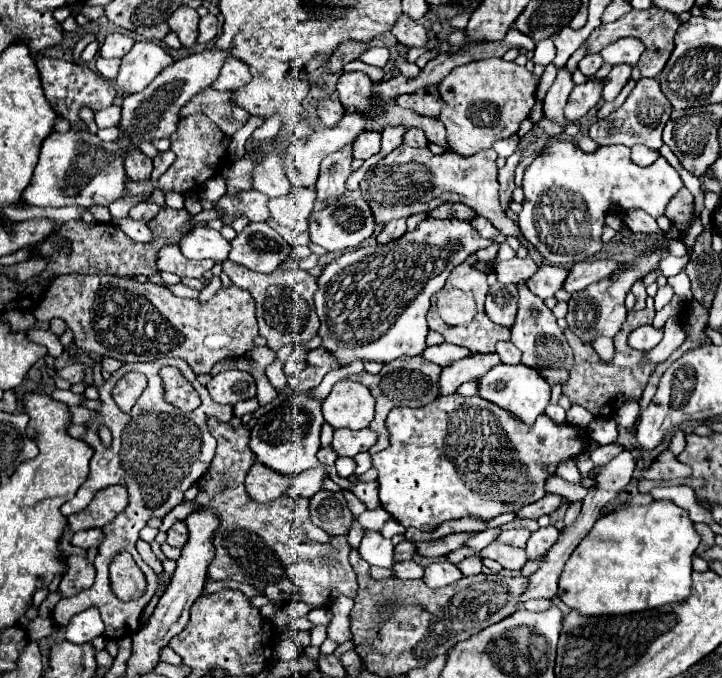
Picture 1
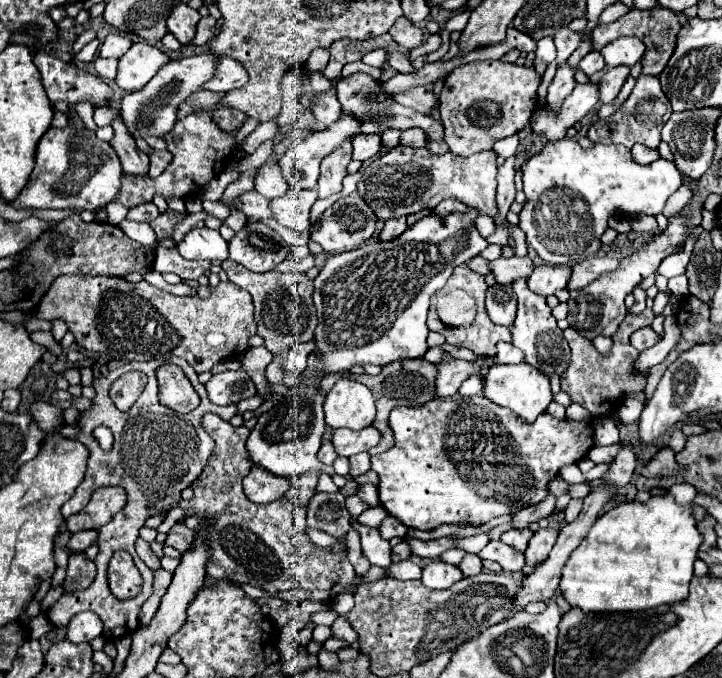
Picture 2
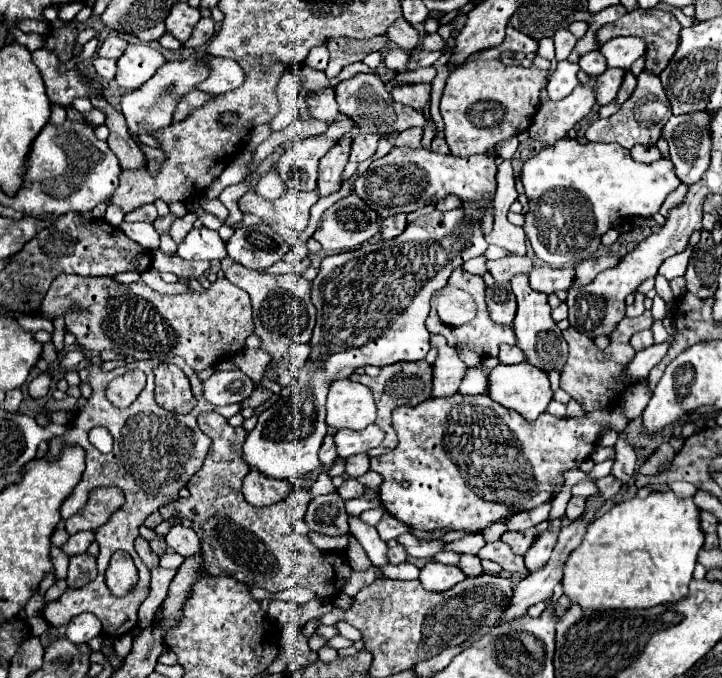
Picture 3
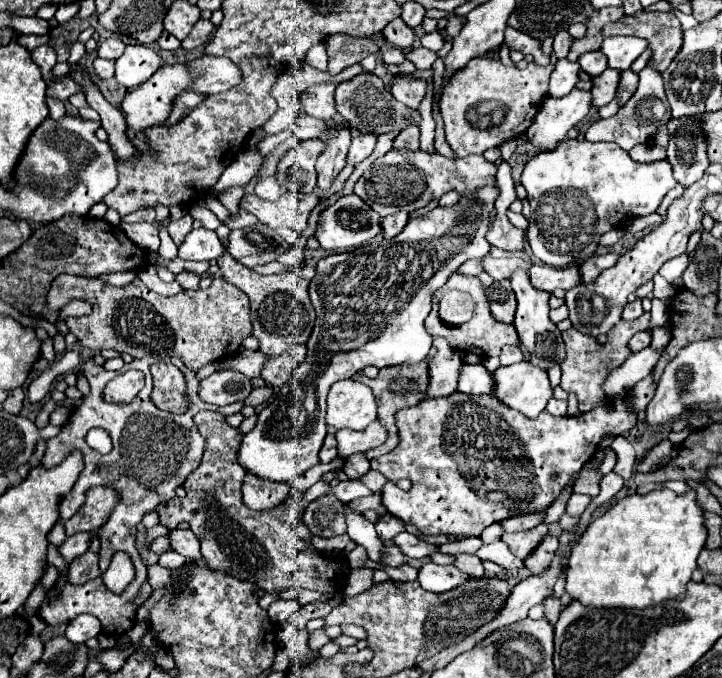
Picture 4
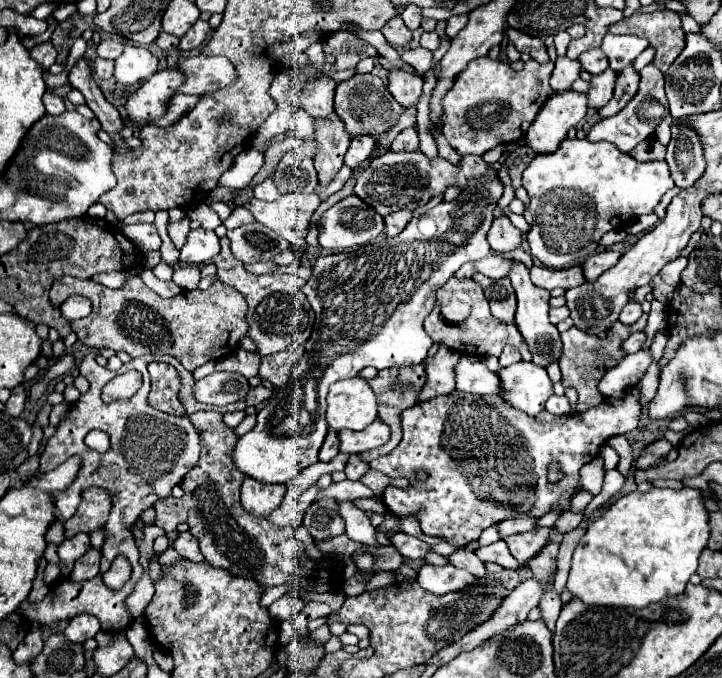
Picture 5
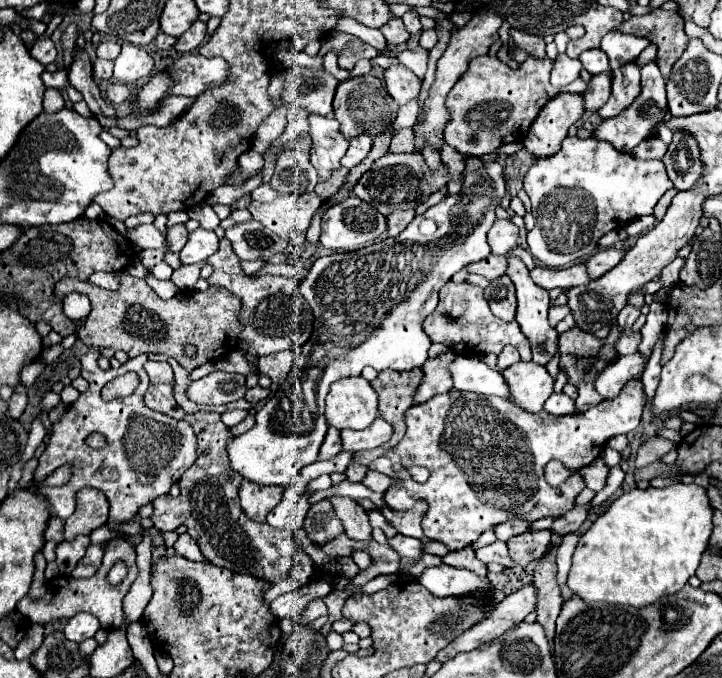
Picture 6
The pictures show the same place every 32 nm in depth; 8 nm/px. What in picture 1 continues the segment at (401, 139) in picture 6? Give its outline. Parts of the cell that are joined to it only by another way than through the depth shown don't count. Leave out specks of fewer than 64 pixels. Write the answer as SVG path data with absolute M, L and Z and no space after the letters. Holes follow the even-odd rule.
M410 128L410 130L404 134L404 144L424 148L424 146L428 146L428 138L426 138L426 134L424 134L420 128Z

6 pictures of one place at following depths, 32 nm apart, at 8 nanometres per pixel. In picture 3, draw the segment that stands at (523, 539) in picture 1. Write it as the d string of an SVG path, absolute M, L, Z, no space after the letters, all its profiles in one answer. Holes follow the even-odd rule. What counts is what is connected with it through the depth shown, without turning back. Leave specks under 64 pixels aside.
M542 526L536 528L528 528L522 532L504 532L502 534L502 542L506 542L516 554L524 556L524 552L528 550L528 544L532 544L532 536L536 536L536 532L540 532Z

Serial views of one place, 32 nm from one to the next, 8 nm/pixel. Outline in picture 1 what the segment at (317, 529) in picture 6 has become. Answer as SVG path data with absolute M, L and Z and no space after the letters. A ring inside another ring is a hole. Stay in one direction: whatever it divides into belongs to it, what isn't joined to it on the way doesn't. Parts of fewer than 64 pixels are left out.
M330 490L316 492L310 498L310 512L312 512L312 522L322 530L326 530L330 536L338 534L346 536L354 520L342 492L330 492Z

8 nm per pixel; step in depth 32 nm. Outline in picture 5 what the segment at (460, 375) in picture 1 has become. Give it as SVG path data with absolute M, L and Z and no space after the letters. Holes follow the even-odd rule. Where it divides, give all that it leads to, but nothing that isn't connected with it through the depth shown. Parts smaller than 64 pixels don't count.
M438 342L438 352L434 358L428 358L426 362L428 380L424 386L424 392L420 394L420 400L430 400L448 392L456 390L456 364L458 364L458 352L450 350L444 342Z

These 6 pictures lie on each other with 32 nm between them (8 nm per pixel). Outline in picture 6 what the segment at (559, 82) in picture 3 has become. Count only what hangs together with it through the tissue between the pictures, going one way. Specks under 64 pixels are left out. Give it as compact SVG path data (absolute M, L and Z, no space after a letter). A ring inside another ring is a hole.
M558 54L554 60L554 68L552 68L552 76L550 76L550 84L556 88L568 86L570 82L574 82L580 76L582 64L580 60L568 58L566 54Z

